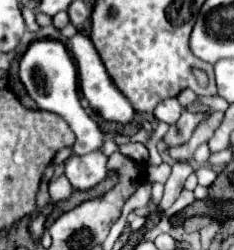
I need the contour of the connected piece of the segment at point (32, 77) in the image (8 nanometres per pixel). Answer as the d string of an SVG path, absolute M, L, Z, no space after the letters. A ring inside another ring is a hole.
M36 40L36 42L32 42L30 48L26 50L26 54L20 58L18 76L20 76L26 92L38 102L40 110L48 110L48 112L60 114L70 124L70 128L76 134L74 148L72 150L68 150L68 148L60 150L54 156L56 164L62 162L62 160L66 160L66 156L70 152L90 154L90 152L96 152L96 150L102 148L102 144L104 144L104 132L96 124L96 120L92 120L86 114L86 110L80 104L78 90L76 90L76 64L70 58L70 54L68 54L68 50L66 50L66 46L62 42L58 42L58 40Z

